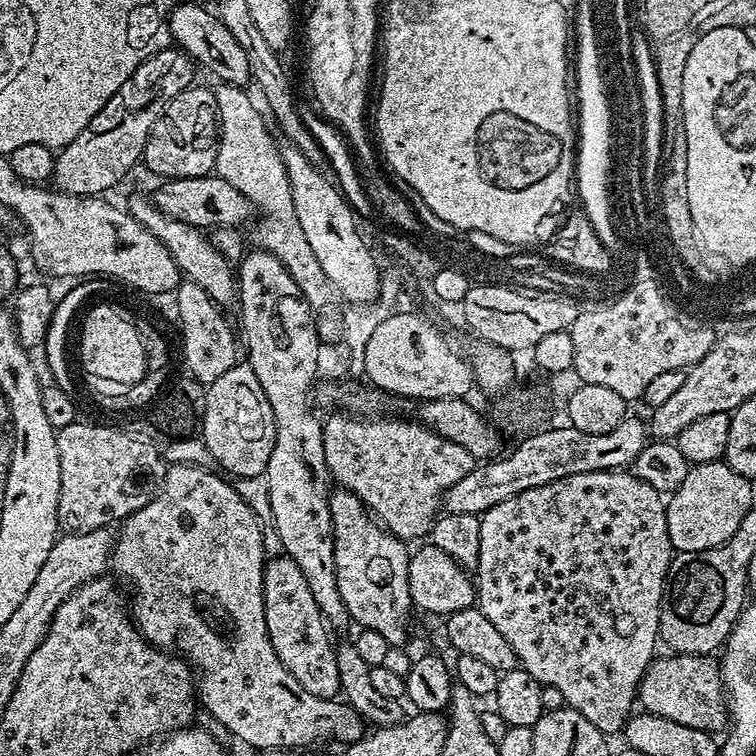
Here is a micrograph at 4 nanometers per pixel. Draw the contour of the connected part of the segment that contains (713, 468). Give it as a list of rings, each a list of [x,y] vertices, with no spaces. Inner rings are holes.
[[[723,460],[691,465],[686,478],[682,478],[682,486],[666,500],[666,522],[673,549],[697,552],[726,542],[754,507],[752,488],[753,481],[742,474],[734,474]]]

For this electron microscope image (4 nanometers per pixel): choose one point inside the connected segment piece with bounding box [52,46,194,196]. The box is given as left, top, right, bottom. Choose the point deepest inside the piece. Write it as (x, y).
(107, 146)

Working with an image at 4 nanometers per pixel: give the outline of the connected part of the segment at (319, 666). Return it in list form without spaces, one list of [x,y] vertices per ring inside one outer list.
[[[277,556],[264,566],[264,613],[270,642],[282,666],[294,674],[294,679],[307,692],[323,700],[335,700],[341,695],[342,681],[336,648],[328,641],[326,621],[314,602],[314,594],[310,594],[310,586],[306,586],[306,574],[298,570],[289,556]]]

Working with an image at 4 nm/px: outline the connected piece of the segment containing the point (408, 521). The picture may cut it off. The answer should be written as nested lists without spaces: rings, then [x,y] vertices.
[[[340,415],[344,416],[323,421],[324,453],[331,479],[355,494],[371,515],[400,540],[412,542],[419,536],[427,537],[441,511],[444,493],[470,474],[474,457],[412,418]]]

